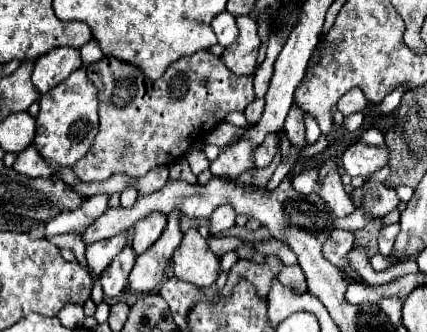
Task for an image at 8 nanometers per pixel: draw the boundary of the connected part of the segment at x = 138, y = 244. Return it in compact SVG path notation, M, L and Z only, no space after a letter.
M152 213L144 219L140 219L134 227L134 239L132 239L132 249L136 251L136 255L144 253L164 231L166 227L166 215L164 213Z

